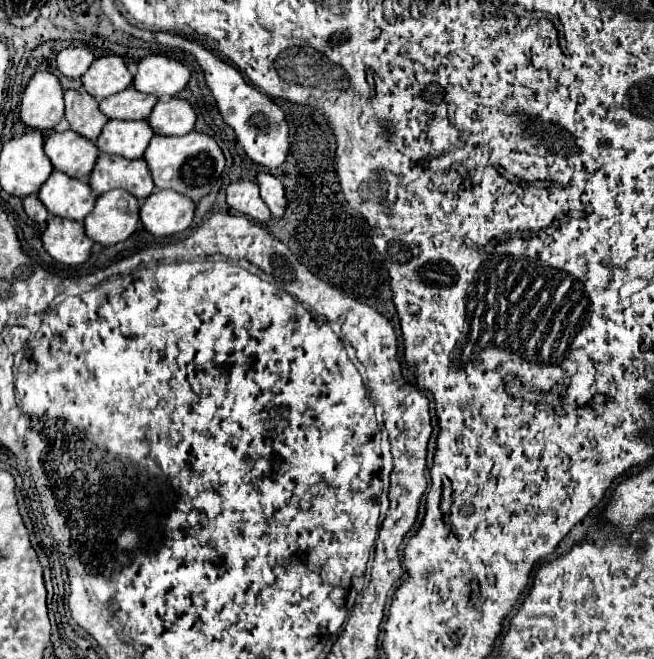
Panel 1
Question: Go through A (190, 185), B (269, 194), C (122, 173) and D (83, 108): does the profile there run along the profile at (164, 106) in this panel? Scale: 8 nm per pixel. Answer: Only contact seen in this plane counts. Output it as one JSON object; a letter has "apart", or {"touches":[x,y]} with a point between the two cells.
{"A":{"touches":[174,135]},"B":"apart","C":"apart","D":"apart"}

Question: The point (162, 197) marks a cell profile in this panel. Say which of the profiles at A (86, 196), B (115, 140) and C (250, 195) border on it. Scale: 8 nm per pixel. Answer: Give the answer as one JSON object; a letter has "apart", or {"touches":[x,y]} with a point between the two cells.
{"A":"apart","B":"apart","C":"apart"}

